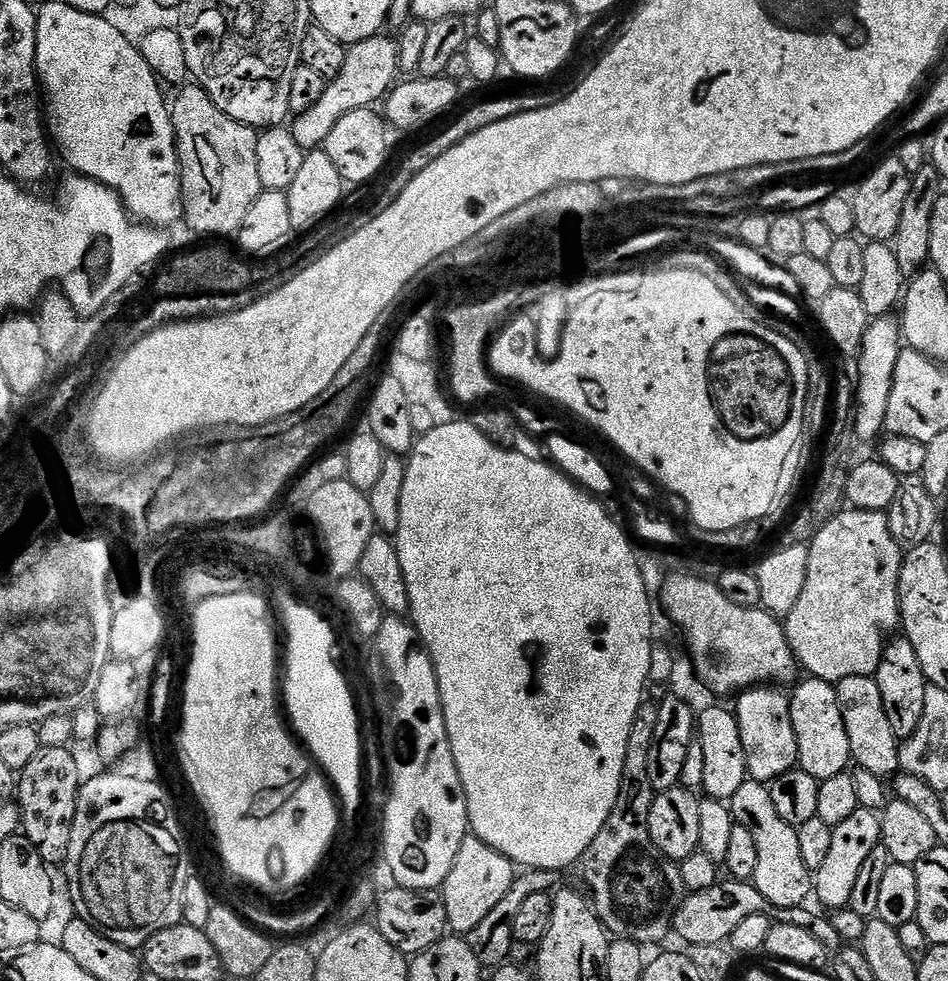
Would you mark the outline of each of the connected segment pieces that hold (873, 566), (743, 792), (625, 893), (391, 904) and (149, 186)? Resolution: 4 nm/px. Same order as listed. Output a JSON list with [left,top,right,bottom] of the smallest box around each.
[[783,508,902,685],[730,778,814,909],[582,702,686,946],[374,886,449,958],[36,2,184,226]]

